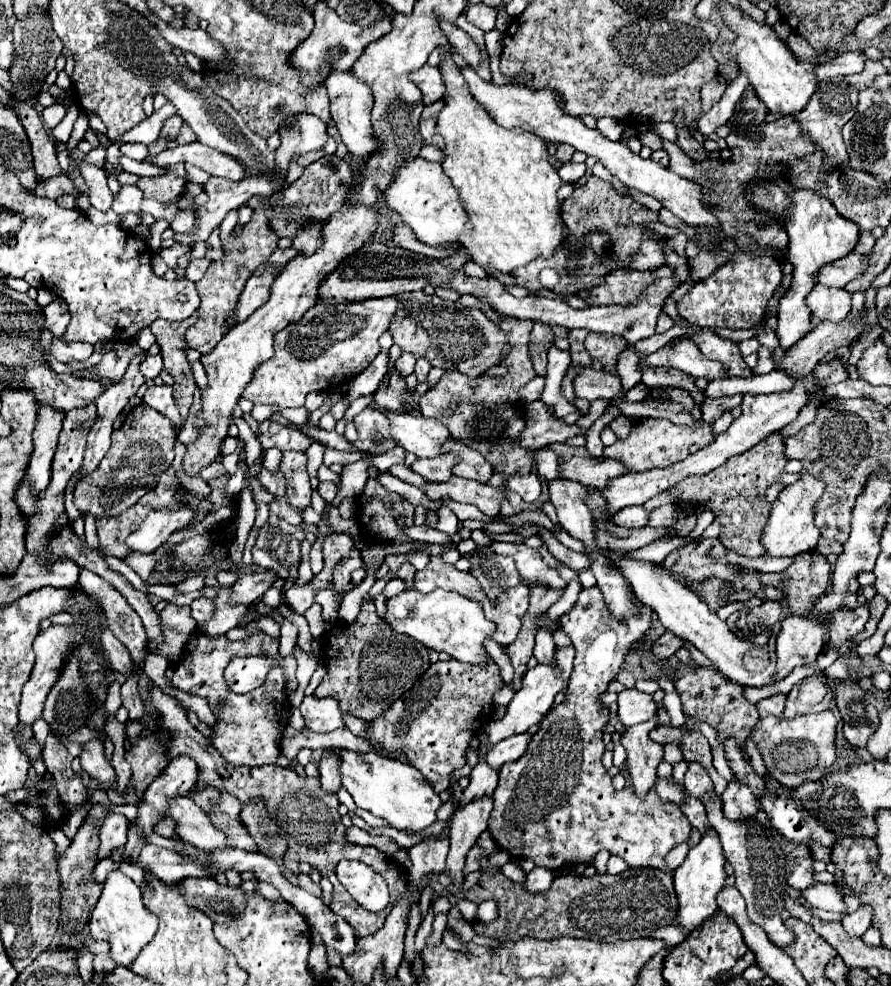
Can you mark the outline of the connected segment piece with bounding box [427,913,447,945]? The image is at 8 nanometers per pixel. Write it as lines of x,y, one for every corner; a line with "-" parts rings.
439,913
437,917
435,917
435,923
433,923
433,933
431,933
431,937
427,939
427,945
433,945
435,941
441,941
441,937
443,937
443,931
447,929
447,913

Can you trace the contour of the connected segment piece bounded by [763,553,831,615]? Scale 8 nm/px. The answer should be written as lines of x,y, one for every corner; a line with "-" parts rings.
801,553
783,573
763,573
763,583
779,587
787,595
789,615
807,615
825,593
831,579
831,565
819,553

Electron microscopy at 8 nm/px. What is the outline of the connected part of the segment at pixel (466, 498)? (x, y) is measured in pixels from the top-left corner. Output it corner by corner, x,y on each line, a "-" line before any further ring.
451,477
447,483
429,483
427,485
427,497
431,501
439,501
441,497
449,495
453,501
471,503
477,505
485,515
499,515
501,503
507,499
507,493
503,487
483,485
477,481
467,481
461,477

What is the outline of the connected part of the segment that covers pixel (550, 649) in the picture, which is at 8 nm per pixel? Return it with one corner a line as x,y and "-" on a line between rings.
541,627
537,631
537,639
535,639
535,657
539,663
543,663
543,661
551,661
551,653
555,653
553,635
547,627

